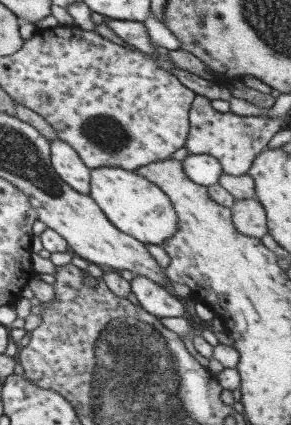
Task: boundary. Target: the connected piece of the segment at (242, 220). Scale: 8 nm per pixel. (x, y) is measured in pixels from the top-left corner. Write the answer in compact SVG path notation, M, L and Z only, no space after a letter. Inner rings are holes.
M256 198L235 199L229 209L234 228L245 237L259 240L268 232L265 210Z

